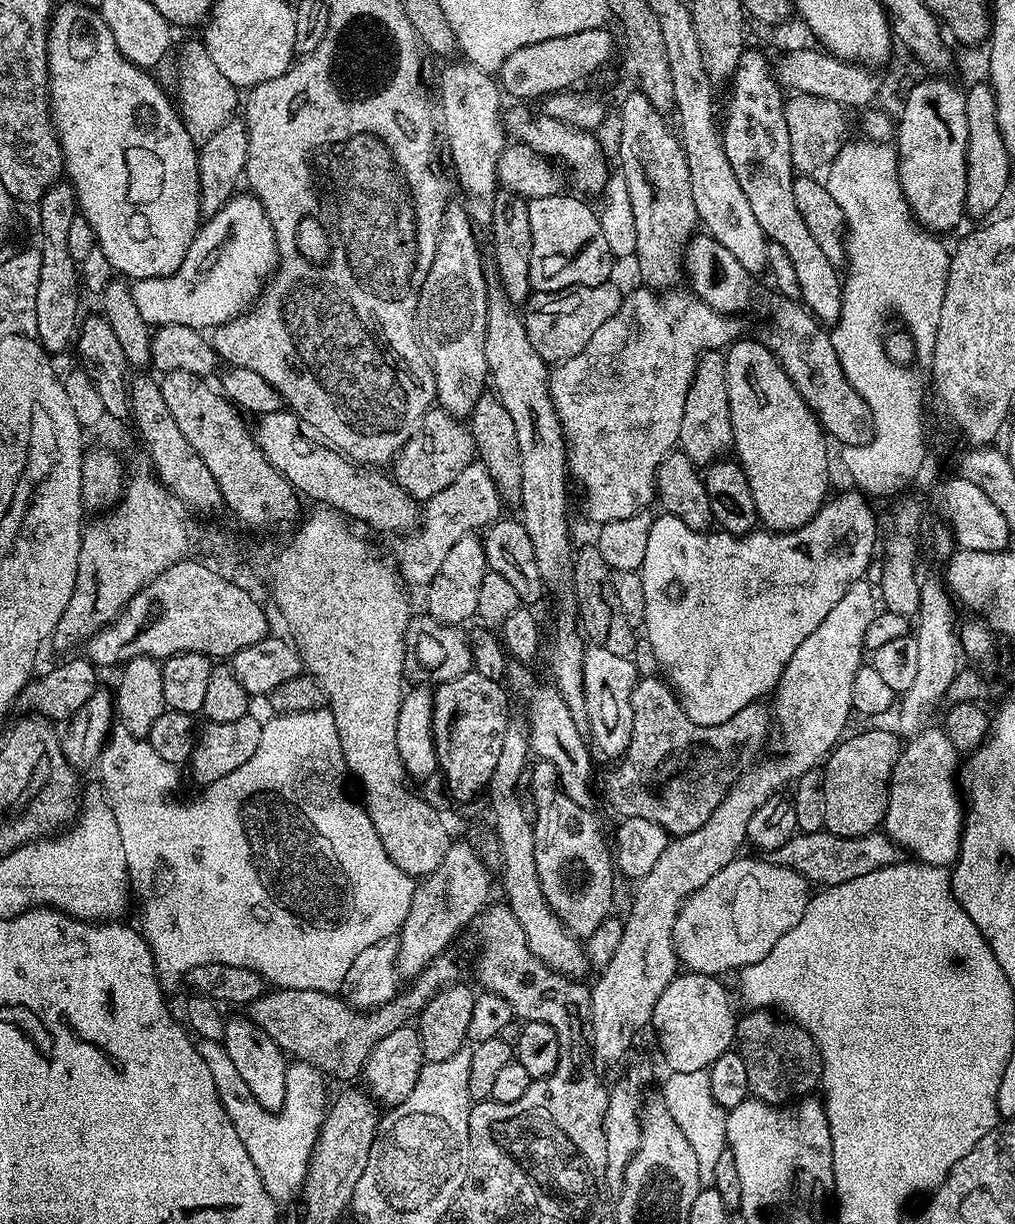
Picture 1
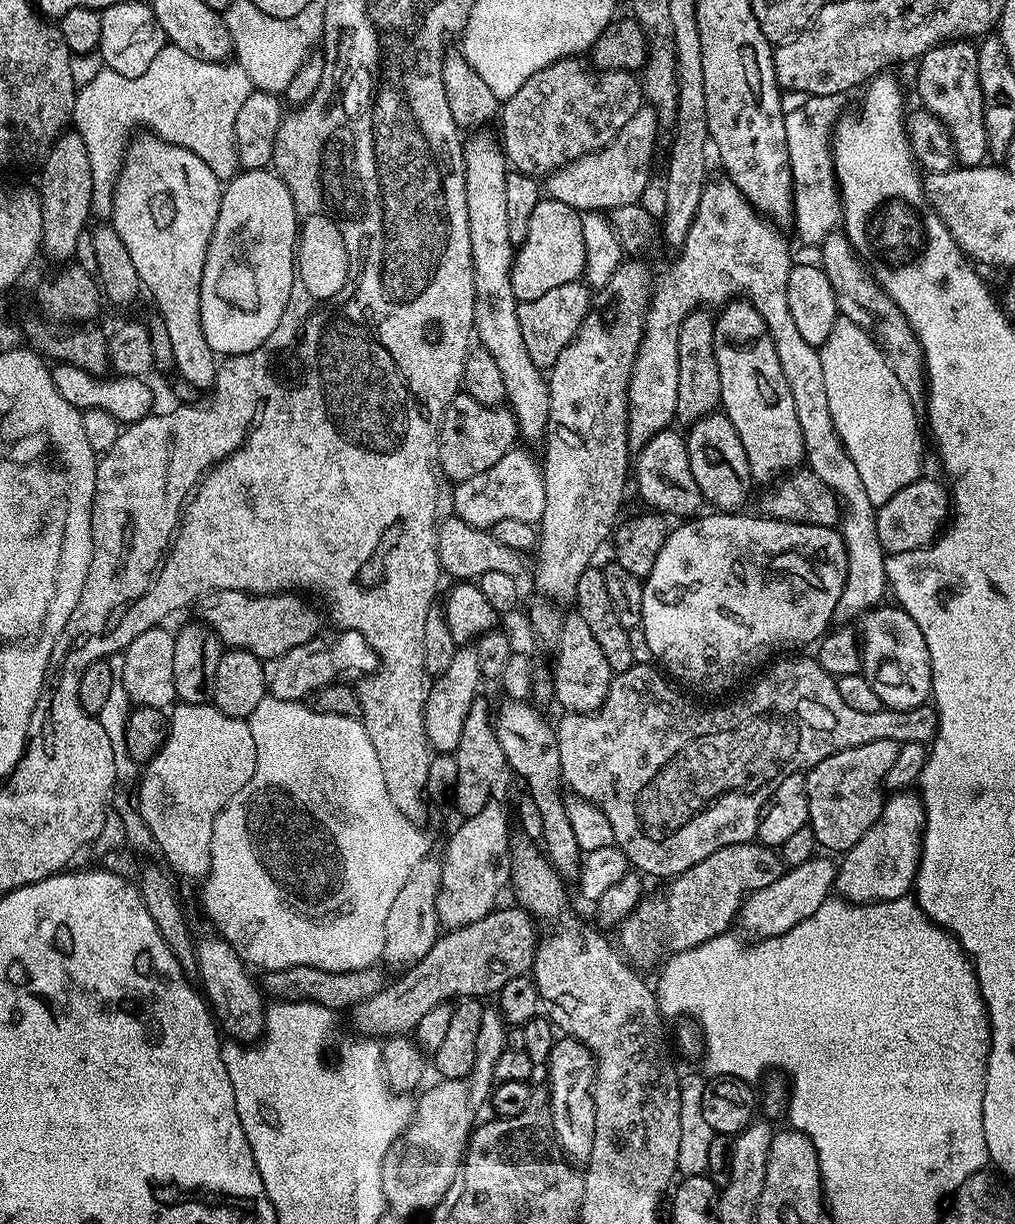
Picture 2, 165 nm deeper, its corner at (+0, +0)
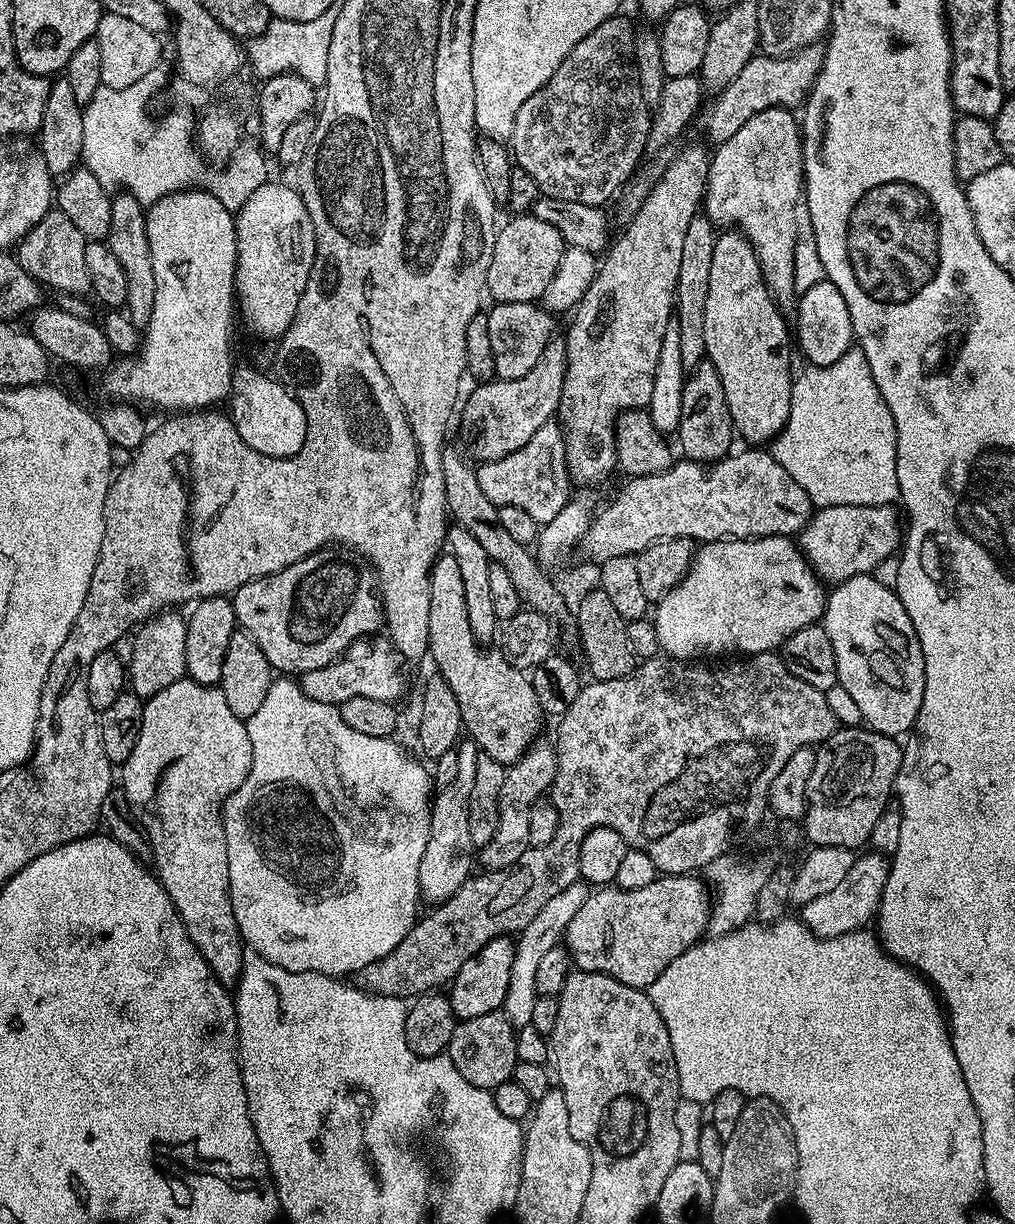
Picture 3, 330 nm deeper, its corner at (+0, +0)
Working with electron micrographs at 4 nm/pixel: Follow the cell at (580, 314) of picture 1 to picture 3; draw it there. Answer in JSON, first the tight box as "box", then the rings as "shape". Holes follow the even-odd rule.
{"box":[486,302,556,380],"shape":[[[506,302],[505,304],[493,303],[492,309],[486,312],[490,326],[490,347],[494,349],[494,376],[497,380],[517,380],[522,374],[534,370],[536,363],[542,358],[542,350],[554,339],[552,332],[556,328],[553,313],[539,303],[533,302]]]}

